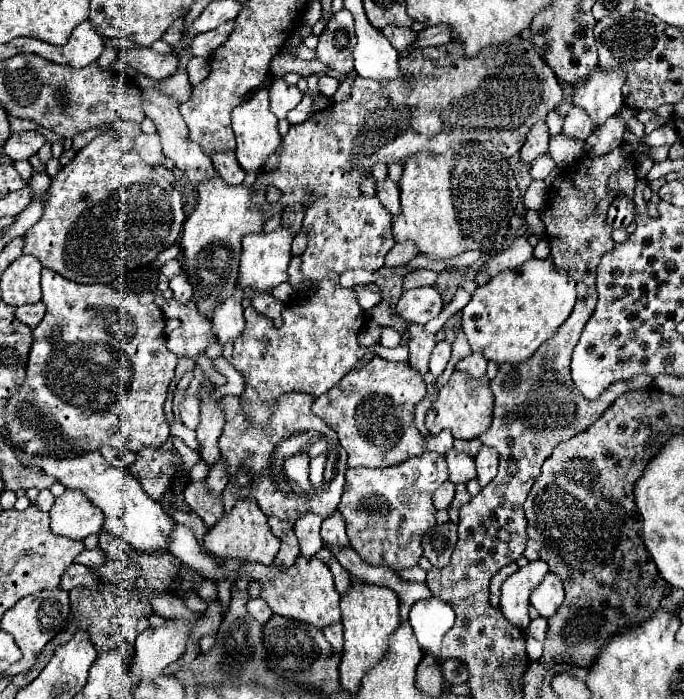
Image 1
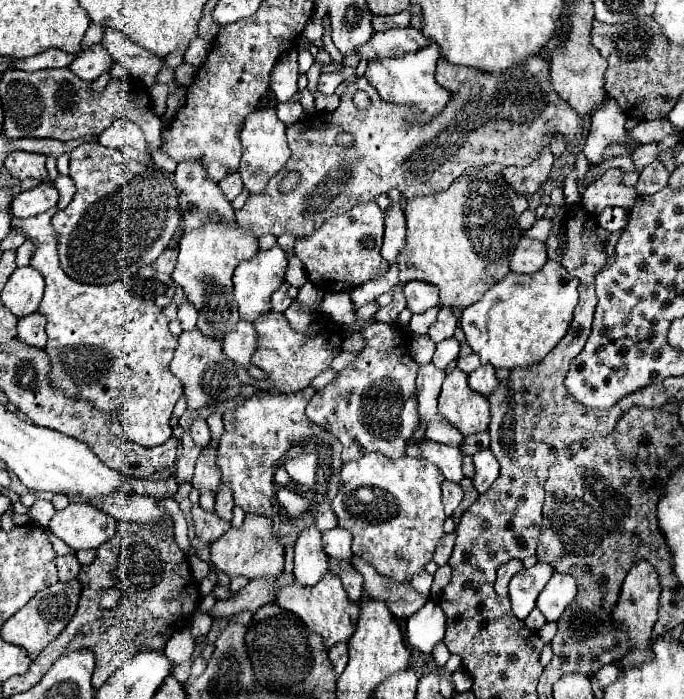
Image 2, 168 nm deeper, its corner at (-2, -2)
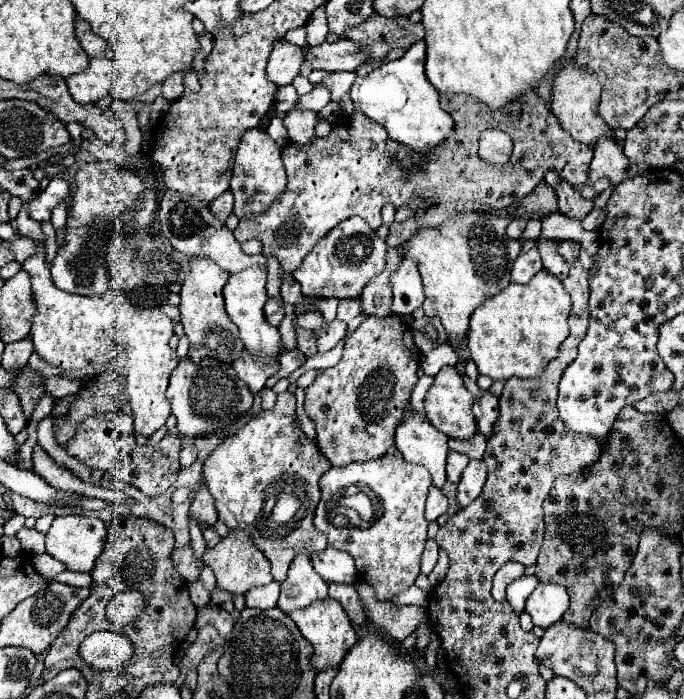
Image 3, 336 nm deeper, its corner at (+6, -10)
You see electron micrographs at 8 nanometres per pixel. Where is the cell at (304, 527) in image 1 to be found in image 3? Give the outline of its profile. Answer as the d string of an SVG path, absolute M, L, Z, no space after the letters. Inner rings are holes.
M298 555L288 571L288 579L280 589L280 609L290 613L328 597L328 583L312 571L308 555Z

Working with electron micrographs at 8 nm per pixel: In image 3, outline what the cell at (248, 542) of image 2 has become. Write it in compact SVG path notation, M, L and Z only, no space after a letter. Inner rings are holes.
M242 531L230 533L220 543L212 549L206 549L204 553L204 563L214 571L216 577L216 587L228 593L246 593L254 587L262 587L272 581L270 575L270 561L262 555L262 551L250 541L250 537Z

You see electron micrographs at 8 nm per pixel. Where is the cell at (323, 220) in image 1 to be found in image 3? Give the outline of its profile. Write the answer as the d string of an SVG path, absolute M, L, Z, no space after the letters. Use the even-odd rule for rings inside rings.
M360 217L346 219L340 227L334 227L316 247L304 257L302 267L292 273L292 277L302 285L306 297L358 297L364 285L378 273L382 273L386 263L386 241L382 241L374 231L368 231L368 225Z

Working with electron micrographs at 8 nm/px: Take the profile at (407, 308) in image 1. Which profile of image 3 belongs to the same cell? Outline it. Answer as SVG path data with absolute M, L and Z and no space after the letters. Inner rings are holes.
M402 257L398 269L390 277L392 287L392 313L410 315L414 309L424 303L422 277L418 273L416 261L410 257Z

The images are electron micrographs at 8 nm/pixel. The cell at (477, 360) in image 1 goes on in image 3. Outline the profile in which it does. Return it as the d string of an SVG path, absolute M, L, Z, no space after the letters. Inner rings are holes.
M486 391L480 399L474 401L472 409L474 409L478 433L482 433L484 437L490 437L492 429L494 429L494 423L500 415L498 413L498 397L494 397L490 391Z

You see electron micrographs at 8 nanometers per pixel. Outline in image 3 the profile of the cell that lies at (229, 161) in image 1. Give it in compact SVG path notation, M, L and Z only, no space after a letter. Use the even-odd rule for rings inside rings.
M226 191L224 195L220 195L218 199L214 199L210 203L210 211L220 219L220 223L226 223L228 215L232 213L232 193Z

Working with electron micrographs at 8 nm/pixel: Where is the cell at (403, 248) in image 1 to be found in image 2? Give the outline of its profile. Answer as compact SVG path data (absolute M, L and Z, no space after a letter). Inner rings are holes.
M394 263L394 265L388 269L386 275L382 275L382 277L378 277L378 279L372 279L372 281L368 281L368 283L364 283L364 285L352 289L352 291L350 291L350 297L352 297L352 301L354 301L354 307L358 309L358 307L362 307L364 303L368 303L370 299L376 299L376 297L380 297L382 293L386 293L386 291L390 291L392 287L396 287L396 285L400 283L400 281L398 281L398 275L400 275L400 269L398 269L398 263Z

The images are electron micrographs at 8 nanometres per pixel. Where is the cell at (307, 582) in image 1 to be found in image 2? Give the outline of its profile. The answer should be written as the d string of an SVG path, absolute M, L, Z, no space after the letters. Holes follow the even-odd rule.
M330 571L314 587L282 587L280 593L276 595L276 605L298 615L310 627L310 631L324 637L326 647L332 647L340 641L350 639L354 631L354 621L358 619L358 611L360 611L356 603L348 601L340 579Z

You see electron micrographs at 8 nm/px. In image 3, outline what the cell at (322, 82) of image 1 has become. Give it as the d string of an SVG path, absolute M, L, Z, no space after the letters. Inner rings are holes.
M316 85L310 93L298 97L294 107L300 109L300 111L314 111L314 113L318 113L328 103L330 103L330 91L324 85Z

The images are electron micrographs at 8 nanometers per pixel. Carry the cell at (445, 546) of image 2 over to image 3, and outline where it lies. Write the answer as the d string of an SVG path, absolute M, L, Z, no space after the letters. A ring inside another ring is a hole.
M428 539L426 541L426 549L422 553L422 569L420 569L420 573L428 575L434 569L436 561L438 561L438 543L432 541L432 539Z

